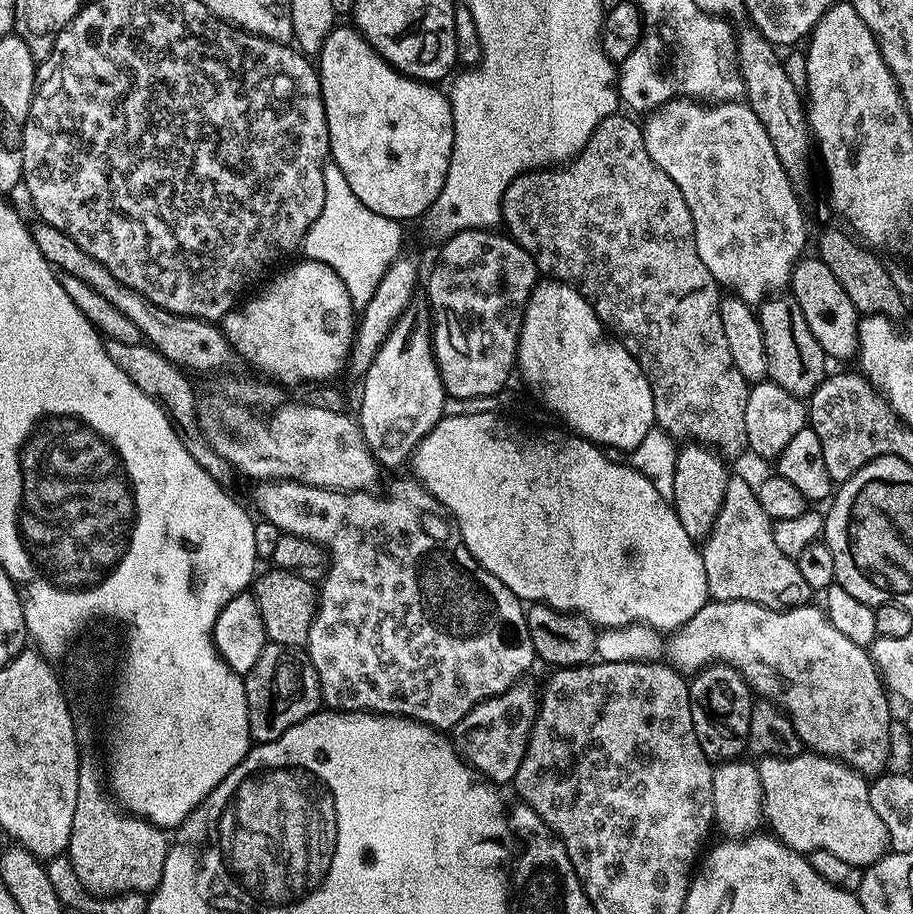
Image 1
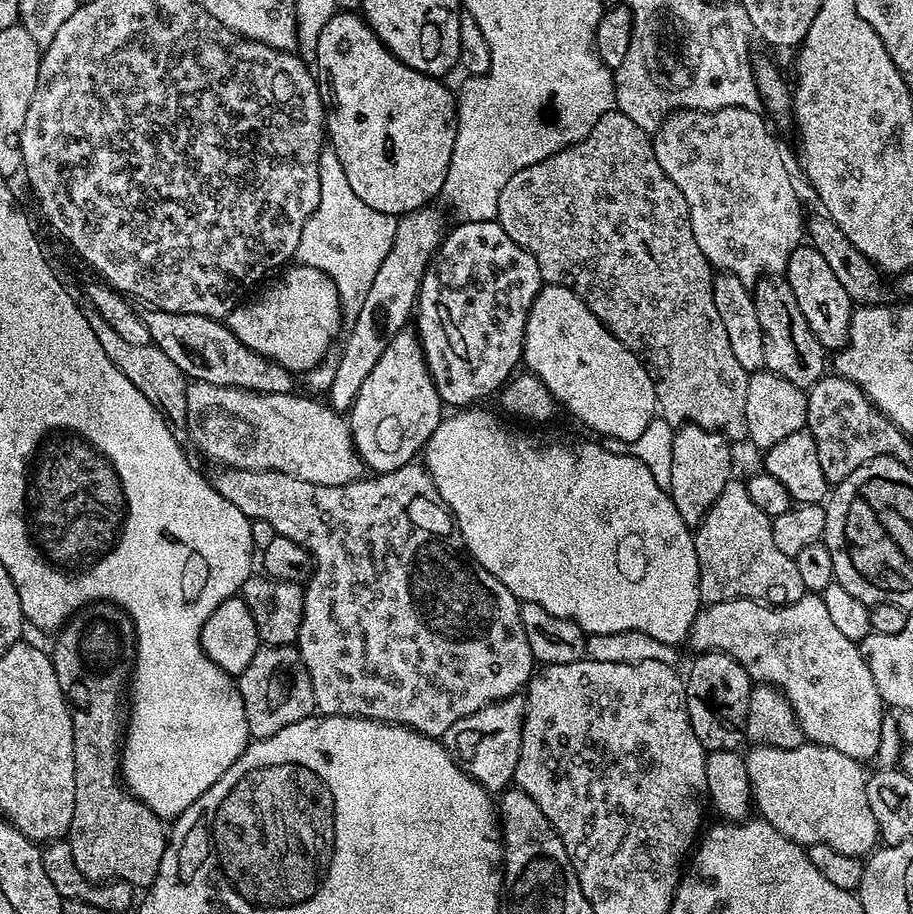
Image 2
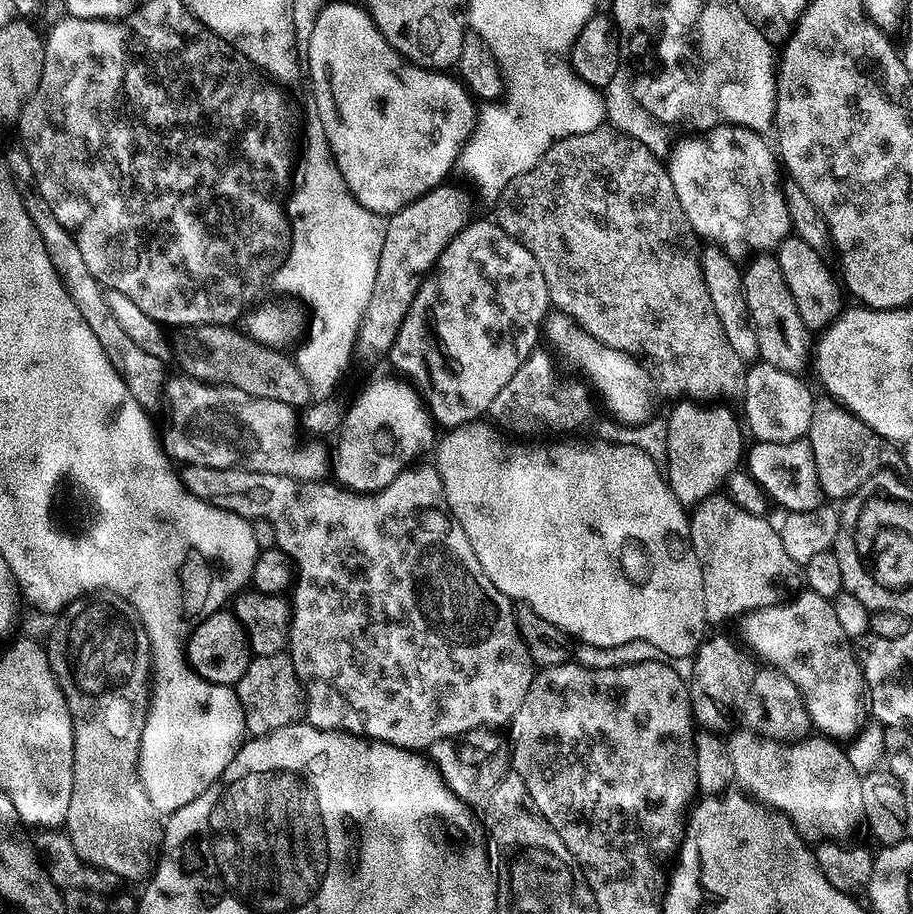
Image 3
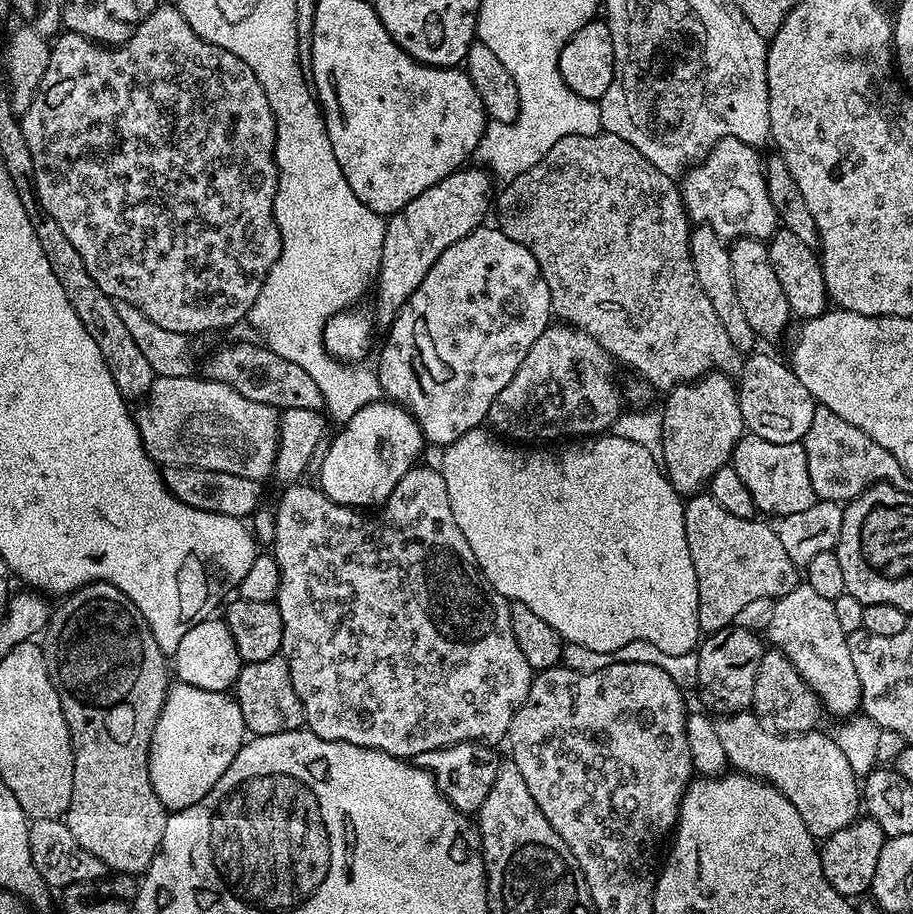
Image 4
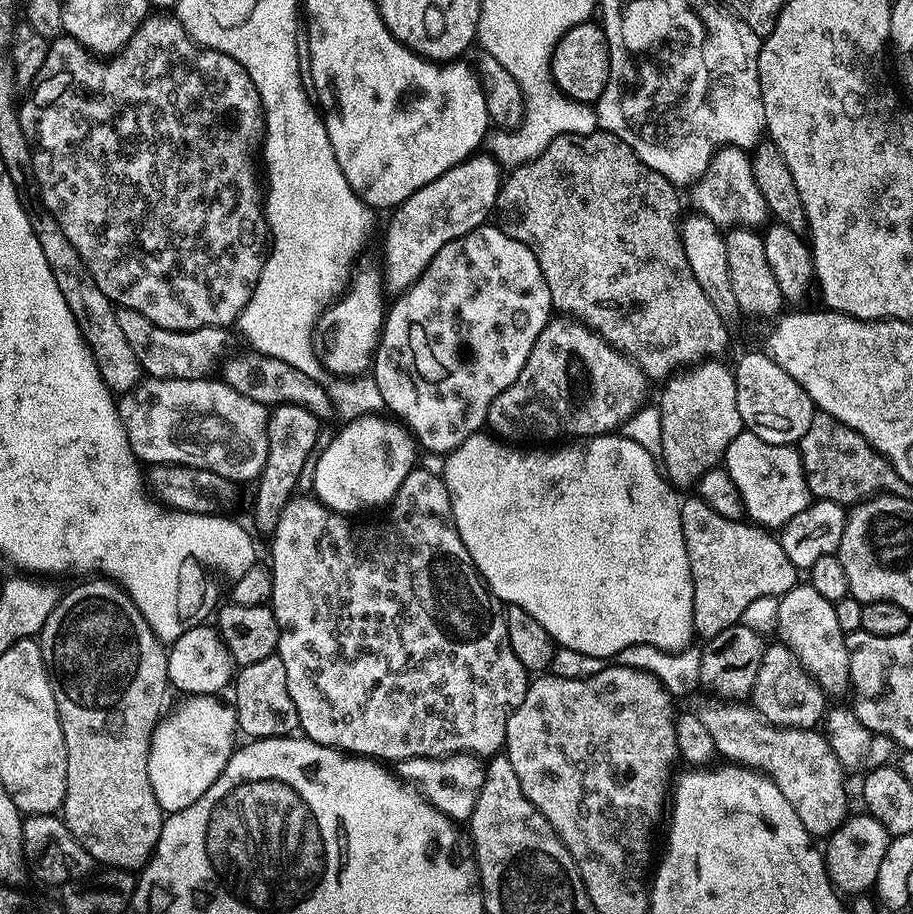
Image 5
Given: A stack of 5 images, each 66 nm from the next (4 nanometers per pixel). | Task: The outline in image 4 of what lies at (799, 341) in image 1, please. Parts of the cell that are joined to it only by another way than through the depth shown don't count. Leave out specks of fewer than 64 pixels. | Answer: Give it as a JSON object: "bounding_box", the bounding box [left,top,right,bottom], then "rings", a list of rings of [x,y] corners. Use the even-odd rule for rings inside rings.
{"bounding_box":[728,238,793,341],"rings":[[[736,238],[731,241],[728,253],[730,266],[734,269],[734,290],[738,290],[746,322],[750,322],[761,341],[778,339],[787,330],[788,320],[791,321],[793,315],[790,302],[786,302],[786,290],[782,290],[782,282],[778,282],[778,274],[774,274],[767,243],[763,240]]]}

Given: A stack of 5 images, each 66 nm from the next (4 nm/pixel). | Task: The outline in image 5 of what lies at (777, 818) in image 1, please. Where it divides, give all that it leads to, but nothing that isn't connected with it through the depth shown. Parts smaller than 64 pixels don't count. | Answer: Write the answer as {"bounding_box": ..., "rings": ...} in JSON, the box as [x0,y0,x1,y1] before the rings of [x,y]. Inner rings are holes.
{"bounding_box":[698,700,850,838],"rings":[[[714,700],[713,704],[698,708],[698,714],[706,730],[710,730],[710,738],[714,738],[717,753],[724,755],[725,761],[739,762],[770,776],[813,838],[831,836],[832,831],[844,823],[850,809],[848,788],[844,785],[846,768],[841,757],[836,757],[835,750],[828,745],[827,738],[811,728],[780,728],[769,724],[751,703]]]}

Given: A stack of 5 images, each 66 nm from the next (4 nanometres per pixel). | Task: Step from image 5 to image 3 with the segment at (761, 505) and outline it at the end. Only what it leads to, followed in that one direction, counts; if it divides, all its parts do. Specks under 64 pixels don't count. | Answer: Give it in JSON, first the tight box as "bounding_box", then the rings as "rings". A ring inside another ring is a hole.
{"bounding_box":[746,439,825,513],"rings":[[[807,439],[790,442],[762,440],[753,445],[746,452],[746,471],[754,477],[771,503],[773,500],[781,504],[785,513],[805,512],[821,507],[825,495],[818,482],[818,470],[814,466],[814,450],[810,450]]]}

